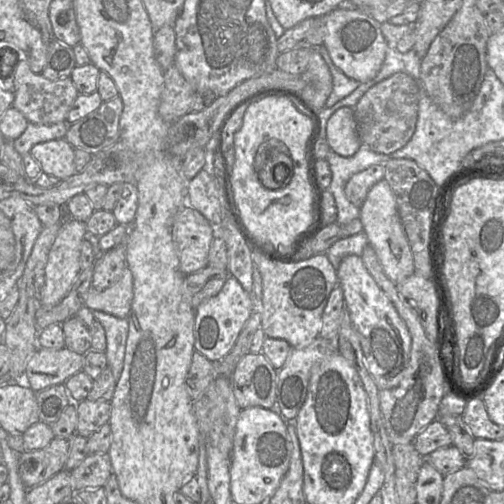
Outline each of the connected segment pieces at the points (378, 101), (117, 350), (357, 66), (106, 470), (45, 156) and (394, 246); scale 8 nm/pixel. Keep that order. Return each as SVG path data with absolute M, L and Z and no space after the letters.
M398 72L375 83L352 108L361 144L386 155L403 148L415 132L419 100L419 82L405 73Z
M95 310L96 321L105 329L106 349L105 354L116 382L123 369L123 360L126 351L126 342L129 332L127 318L119 318L115 315Z
M337 8L324 15L323 46L316 47L325 62L332 63L348 78L359 83L373 80L381 69L387 53L387 43L381 32L381 23L358 10Z
M87 454L70 472L74 492L87 488L101 488L113 474L108 454Z
M62 138L34 145L30 155L39 162L43 172L62 180L77 173L74 165L74 150Z
M384 179L369 190L360 206L358 219L363 225L368 245L374 249L385 274L394 283L399 283L415 273L413 255L398 214L395 197Z

